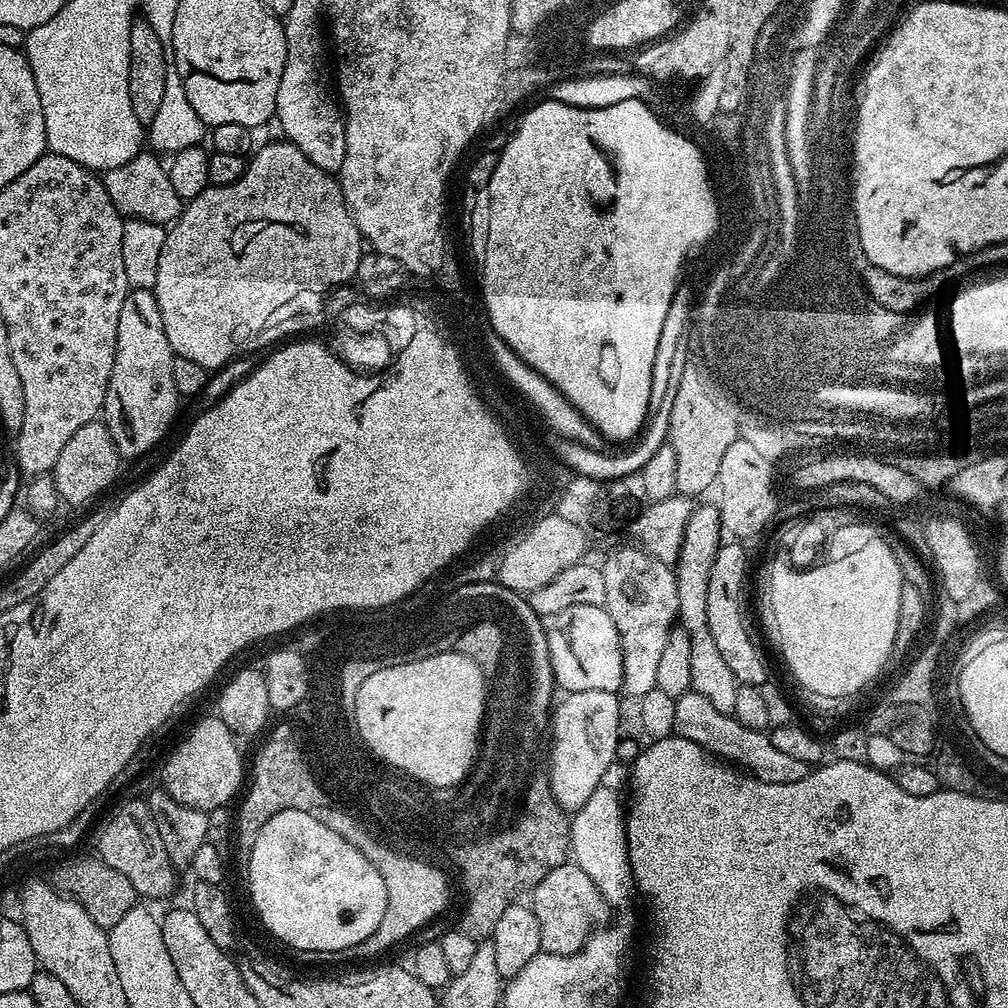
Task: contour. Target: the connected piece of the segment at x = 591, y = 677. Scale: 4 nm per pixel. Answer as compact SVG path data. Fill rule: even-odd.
M570 606L570 610L562 610L551 617L547 625L550 658L552 659L555 683L565 693L582 690L606 690L619 693L623 678L623 654L620 649L618 630L604 606Z

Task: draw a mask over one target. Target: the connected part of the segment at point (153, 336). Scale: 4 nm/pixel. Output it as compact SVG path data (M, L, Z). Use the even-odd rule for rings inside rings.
M132 288L126 302L122 302L122 314L118 314L114 370L110 374L102 409L102 420L121 457L140 456L167 434L178 403L174 378L170 378L173 355L162 326L162 310L158 310L155 291Z

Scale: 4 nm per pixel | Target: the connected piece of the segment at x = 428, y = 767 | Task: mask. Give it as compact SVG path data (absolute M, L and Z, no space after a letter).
M441 656L439 659L422 658L412 660L404 664L392 664L388 668L378 669L371 674L358 690L356 702L356 714L358 718L357 730L363 740L372 740L372 748L376 752L384 752L387 760L396 760L396 764L404 764L404 768L412 768L416 776L424 776L424 780L436 780L436 784L457 784L461 783L464 775L471 773L474 768L476 755L472 753L473 736L476 732L476 723L480 717L481 705L481 685L480 675L477 675L476 667L469 664L468 660L463 660L458 656Z

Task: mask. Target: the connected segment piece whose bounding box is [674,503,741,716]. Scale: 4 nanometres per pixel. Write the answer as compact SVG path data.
M697 503L690 514L690 522L686 522L686 534L682 538L682 550L678 554L674 571L677 582L678 602L680 603L678 624L686 630L690 638L690 682L691 691L702 694L714 706L715 710L731 716L734 710L734 697L738 695L740 683L734 678L730 666L722 659L722 650L714 642L714 634L710 634L710 614L708 613L708 591L710 590L710 572L714 566L714 560L722 543L721 509L714 503Z

